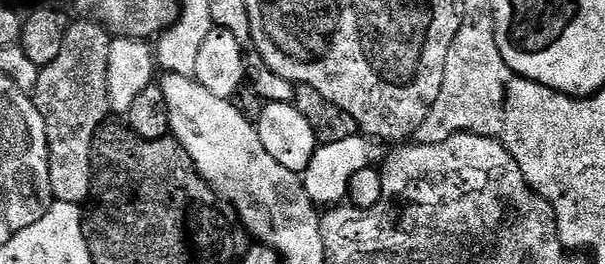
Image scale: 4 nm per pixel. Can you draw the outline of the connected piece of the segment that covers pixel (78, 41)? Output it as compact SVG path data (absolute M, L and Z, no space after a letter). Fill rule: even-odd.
M82 18L86 20L74 20L70 28L64 34L64 42L60 46L60 55L53 62L48 62L48 66L44 66L38 73L38 81L32 93L34 105L40 110L40 114L44 118L44 126L46 127L46 137L48 138L48 154L50 155L50 185L52 186L52 194L54 200L59 204L77 204L85 205L90 198L90 187L92 186L92 142L94 135L98 133L99 128L107 123L108 117L111 115L110 103L108 102L108 54L110 53L110 41L112 39L109 32L102 27L101 24L90 18Z

